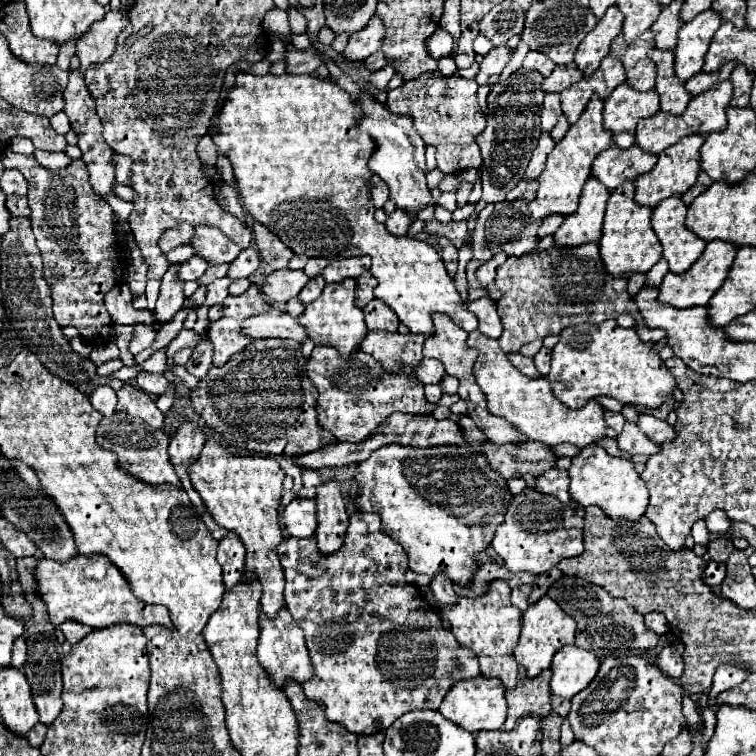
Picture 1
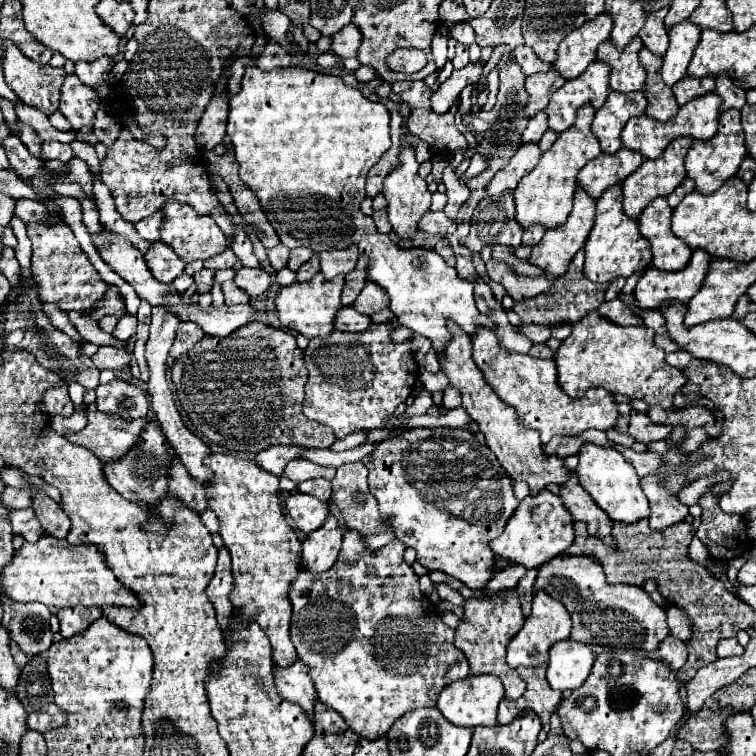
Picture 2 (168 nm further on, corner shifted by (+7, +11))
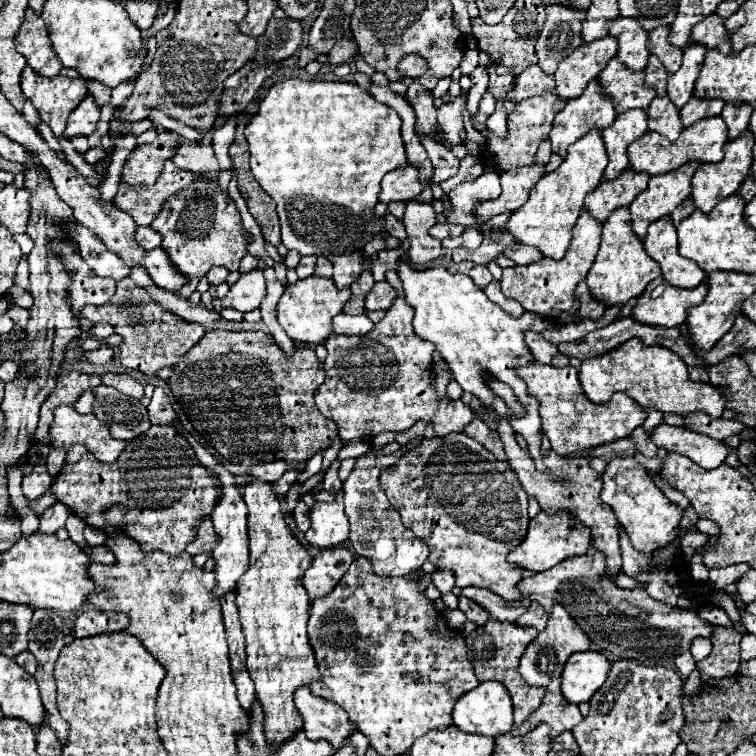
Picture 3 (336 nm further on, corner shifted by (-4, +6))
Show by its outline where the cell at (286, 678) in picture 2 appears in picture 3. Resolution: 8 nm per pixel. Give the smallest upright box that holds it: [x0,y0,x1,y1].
[295,687,357,749]

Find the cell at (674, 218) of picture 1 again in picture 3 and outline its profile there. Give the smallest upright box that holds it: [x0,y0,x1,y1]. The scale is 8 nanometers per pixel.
[643,217,703,289]

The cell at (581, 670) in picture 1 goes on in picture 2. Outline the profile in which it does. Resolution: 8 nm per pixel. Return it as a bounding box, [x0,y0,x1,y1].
[548,640,594,690]

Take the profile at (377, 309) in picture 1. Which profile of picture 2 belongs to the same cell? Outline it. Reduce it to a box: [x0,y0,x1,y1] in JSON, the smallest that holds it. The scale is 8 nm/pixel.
[352,282,388,314]

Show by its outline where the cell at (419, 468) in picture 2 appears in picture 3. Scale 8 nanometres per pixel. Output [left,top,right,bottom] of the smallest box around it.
[379,433,529,601]

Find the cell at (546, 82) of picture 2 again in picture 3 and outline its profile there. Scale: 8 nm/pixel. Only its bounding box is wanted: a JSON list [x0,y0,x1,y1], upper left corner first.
[471,93,563,173]

